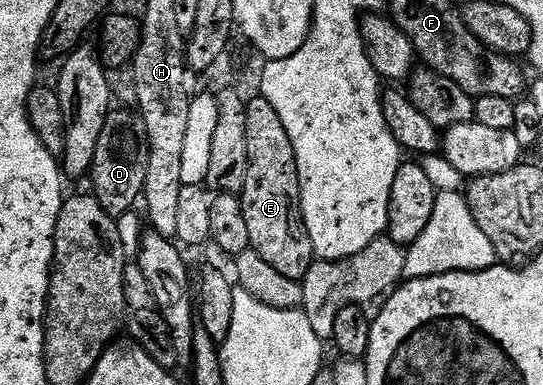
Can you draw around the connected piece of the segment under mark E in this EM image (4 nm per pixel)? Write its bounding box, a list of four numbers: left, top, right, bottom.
[240,94,315,280]

